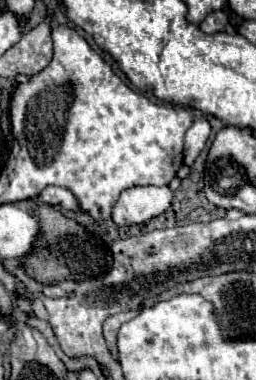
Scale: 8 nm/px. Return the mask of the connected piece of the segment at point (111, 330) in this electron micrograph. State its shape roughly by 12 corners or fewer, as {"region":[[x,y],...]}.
{"region":[[118,313],[106,319],[104,337],[110,345],[114,359],[118,359],[116,351],[116,333],[124,321],[134,317],[134,313]]}

